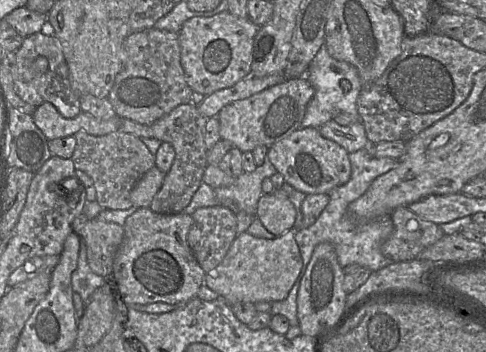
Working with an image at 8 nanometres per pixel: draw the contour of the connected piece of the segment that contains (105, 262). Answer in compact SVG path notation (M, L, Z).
M82 213L74 219L72 228L85 241L91 270L105 279L110 278L116 253L124 238L124 226L98 218L90 219Z

